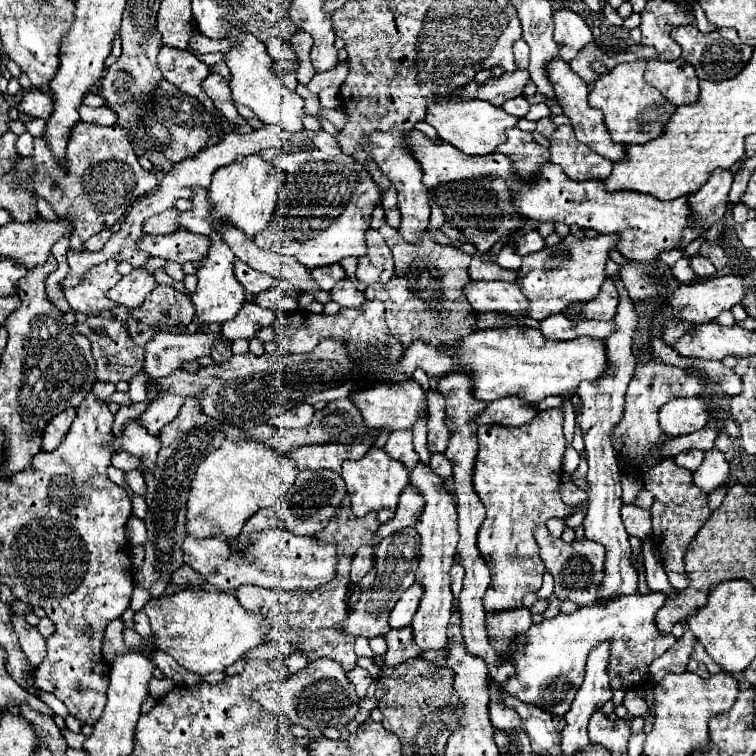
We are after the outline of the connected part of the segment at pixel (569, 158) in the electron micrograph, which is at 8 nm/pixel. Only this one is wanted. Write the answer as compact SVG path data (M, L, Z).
M557 127L555 133L549 137L549 141L551 141L549 147L551 163L561 165L563 171L573 181L587 181L587 179L605 181L611 175L613 163L591 151L587 145L579 143L573 127Z

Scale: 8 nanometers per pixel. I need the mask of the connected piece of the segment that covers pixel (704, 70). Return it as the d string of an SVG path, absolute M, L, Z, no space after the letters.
M681 25L671 31L673 39L683 49L683 59L695 67L695 73L699 79L707 81L725 81L741 73L741 69L749 63L753 47L741 43L739 35L735 35L735 29L719 29L711 33L701 33L695 25Z

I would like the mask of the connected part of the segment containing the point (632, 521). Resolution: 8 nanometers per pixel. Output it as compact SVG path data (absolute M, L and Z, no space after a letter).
M623 505L621 517L629 535L635 535L639 539L651 537L651 515L645 509L639 509L637 505Z

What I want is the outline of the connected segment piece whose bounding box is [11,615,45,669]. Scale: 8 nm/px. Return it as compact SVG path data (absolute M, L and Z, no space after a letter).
M11 615L11 625L19 637L19 645L29 661L29 667L35 669L45 659L45 639L39 635L39 631L35 627L31 627L19 615Z

